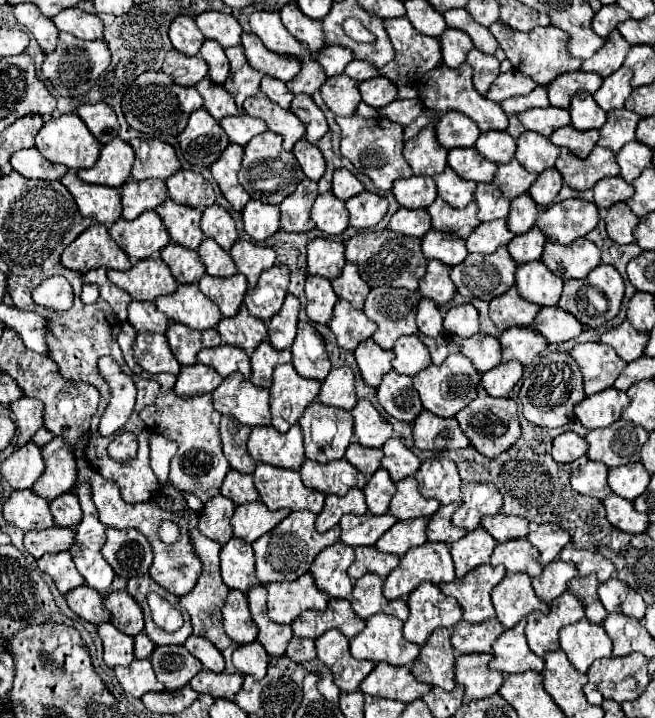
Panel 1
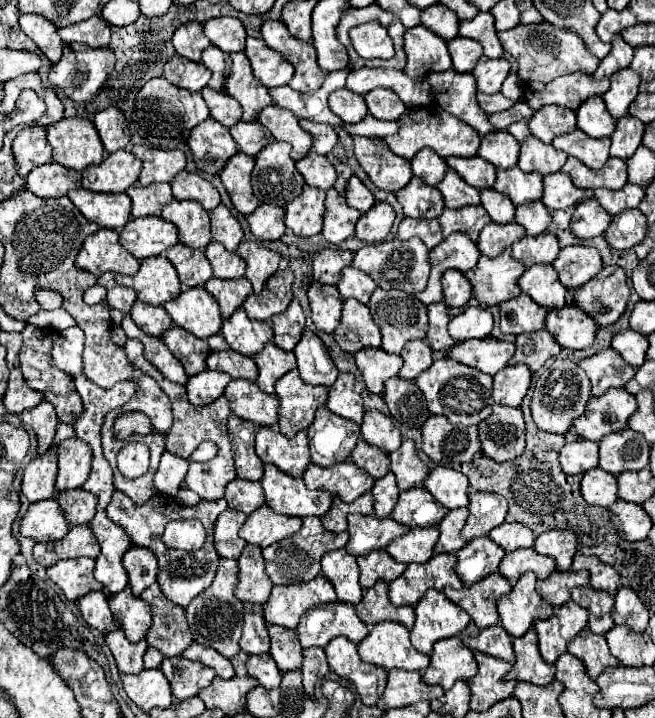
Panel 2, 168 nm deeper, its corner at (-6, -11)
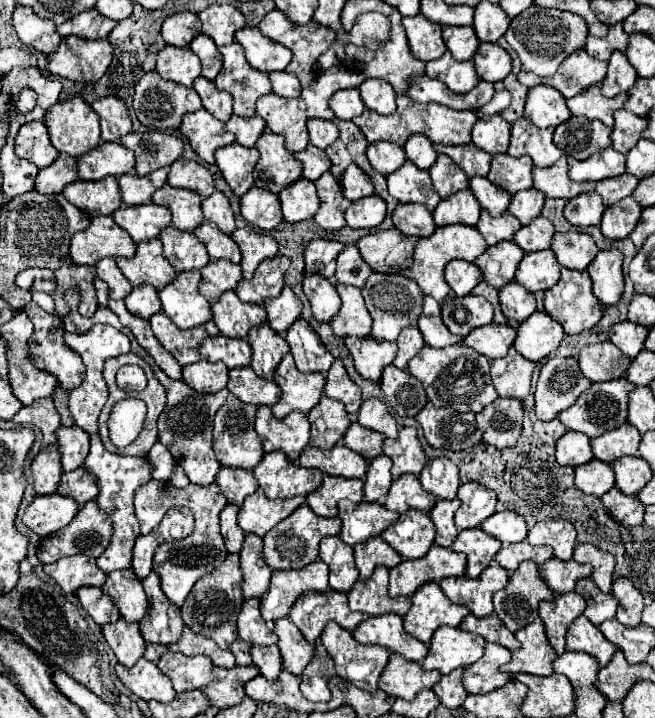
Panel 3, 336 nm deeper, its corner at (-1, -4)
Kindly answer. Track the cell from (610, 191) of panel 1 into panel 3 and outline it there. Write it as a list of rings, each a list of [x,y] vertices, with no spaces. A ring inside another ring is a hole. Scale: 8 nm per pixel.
[[[623,173],[623,175],[615,177],[615,179],[603,179],[603,181],[599,181],[595,191],[601,195],[603,203],[609,207],[609,205],[613,205],[613,203],[629,197],[633,193],[633,189],[637,187],[637,183],[639,183],[637,177],[631,177],[629,173]]]

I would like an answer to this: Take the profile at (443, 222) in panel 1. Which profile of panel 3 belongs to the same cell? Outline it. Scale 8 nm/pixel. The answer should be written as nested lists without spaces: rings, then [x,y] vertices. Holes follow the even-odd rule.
[[[463,189],[451,197],[441,199],[433,211],[433,219],[435,219],[435,225],[439,227],[453,225],[453,223],[477,225],[479,213],[481,213],[479,201],[469,189]]]

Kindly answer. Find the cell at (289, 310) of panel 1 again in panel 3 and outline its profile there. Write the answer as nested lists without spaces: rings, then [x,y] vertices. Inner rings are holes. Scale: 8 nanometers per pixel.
[[[287,285],[283,287],[279,297],[265,301],[265,309],[269,327],[281,335],[285,335],[287,329],[293,325],[293,321],[301,317],[301,301]]]

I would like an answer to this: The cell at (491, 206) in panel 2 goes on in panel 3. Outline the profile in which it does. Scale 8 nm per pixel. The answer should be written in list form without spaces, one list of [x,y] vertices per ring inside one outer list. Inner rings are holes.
[[[481,175],[471,177],[469,179],[469,189],[475,193],[481,207],[487,209],[493,217],[505,213],[509,203],[511,203],[511,195],[507,191],[499,189],[497,185],[493,185],[487,177],[481,177]]]

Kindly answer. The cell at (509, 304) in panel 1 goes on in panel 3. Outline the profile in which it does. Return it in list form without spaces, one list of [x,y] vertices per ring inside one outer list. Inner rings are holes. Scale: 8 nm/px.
[[[513,279],[509,285],[503,285],[499,289],[499,301],[501,301],[501,309],[503,315],[509,321],[525,321],[531,313],[535,313],[535,297],[531,291],[527,291],[523,285],[517,283],[517,279]]]

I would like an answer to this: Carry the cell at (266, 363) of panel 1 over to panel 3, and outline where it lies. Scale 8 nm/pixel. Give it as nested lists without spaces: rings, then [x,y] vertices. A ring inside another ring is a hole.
[[[267,323],[251,329],[247,341],[253,349],[251,369],[265,379],[273,379],[273,371],[277,369],[281,357],[289,351],[287,341],[279,333],[275,333]]]

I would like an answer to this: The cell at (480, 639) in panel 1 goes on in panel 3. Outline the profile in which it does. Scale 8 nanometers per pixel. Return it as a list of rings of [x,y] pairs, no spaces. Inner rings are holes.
[[[469,613],[463,623],[459,625],[459,629],[463,631],[469,631],[469,633],[477,633],[481,635],[485,641],[491,641],[491,643],[499,643],[511,651],[519,649],[519,641],[515,639],[515,635],[503,625],[503,621],[491,613],[489,617],[475,617],[473,613]]]

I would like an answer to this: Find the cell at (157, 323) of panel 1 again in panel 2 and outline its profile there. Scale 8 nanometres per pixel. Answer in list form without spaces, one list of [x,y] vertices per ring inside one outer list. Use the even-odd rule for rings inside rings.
[[[136,302],[130,310],[132,320],[138,324],[138,328],[150,336],[162,336],[172,326],[172,318],[162,306],[148,306],[142,302]]]

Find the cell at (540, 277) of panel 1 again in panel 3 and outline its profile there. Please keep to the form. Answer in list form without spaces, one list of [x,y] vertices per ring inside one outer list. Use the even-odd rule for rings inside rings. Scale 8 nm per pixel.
[[[545,249],[545,251],[525,253],[515,277],[521,285],[525,285],[525,289],[535,293],[551,289],[559,281],[559,275],[561,275],[561,265],[555,259],[555,253],[551,249]]]

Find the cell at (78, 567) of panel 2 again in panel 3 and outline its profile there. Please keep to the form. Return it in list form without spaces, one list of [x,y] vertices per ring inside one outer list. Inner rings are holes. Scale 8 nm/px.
[[[87,555],[63,557],[51,565],[45,565],[45,573],[55,579],[65,593],[73,593],[79,587],[91,585],[101,587],[105,581],[105,573],[97,567],[97,561]]]

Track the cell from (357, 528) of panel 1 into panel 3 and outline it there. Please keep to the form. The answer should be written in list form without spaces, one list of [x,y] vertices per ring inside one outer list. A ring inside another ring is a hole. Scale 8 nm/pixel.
[[[343,499],[337,503],[337,507],[343,521],[339,537],[347,545],[357,545],[379,535],[397,517],[395,511],[387,511],[381,503],[351,503],[349,499]]]

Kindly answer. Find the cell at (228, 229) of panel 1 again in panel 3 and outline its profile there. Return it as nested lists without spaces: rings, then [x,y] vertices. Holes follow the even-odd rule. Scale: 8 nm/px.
[[[213,191],[203,201],[203,215],[207,221],[213,221],[225,235],[231,235],[235,231],[235,217],[229,199],[221,191]]]

